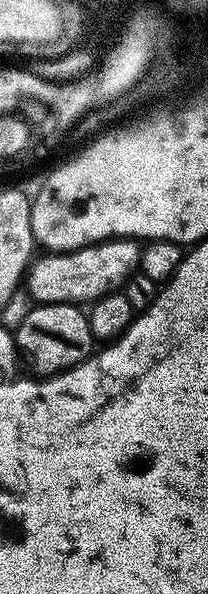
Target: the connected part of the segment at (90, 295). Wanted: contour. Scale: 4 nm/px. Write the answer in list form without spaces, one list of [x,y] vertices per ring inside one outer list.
[[[113,239],[88,245],[72,253],[54,253],[37,256],[26,273],[26,289],[33,302],[42,305],[87,306],[107,293],[123,290],[124,284],[140,268],[141,242],[136,239]]]

